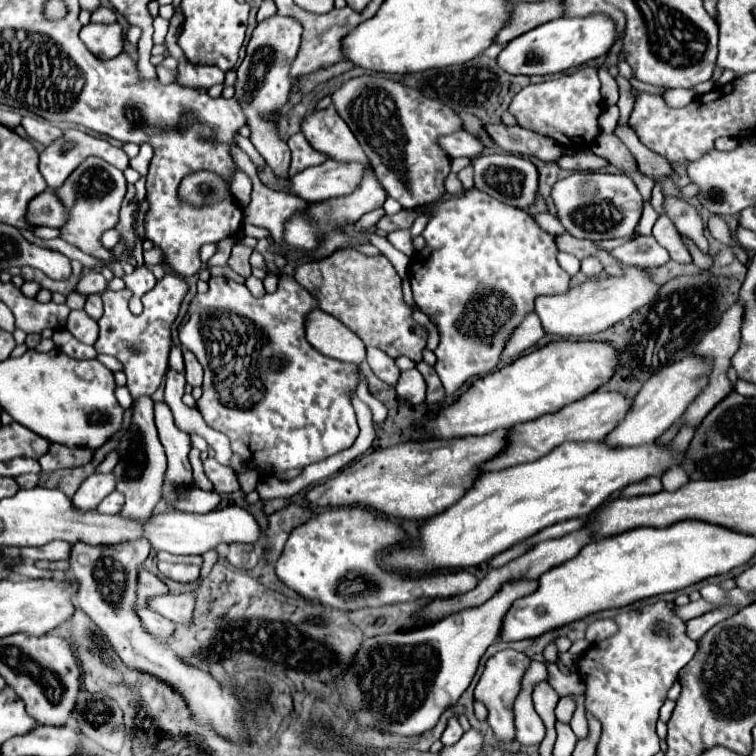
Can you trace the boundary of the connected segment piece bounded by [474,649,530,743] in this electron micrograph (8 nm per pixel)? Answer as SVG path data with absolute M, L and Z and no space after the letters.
M506 649L506 651L498 651L496 655L492 655L486 661L486 669L476 685L474 697L478 701L482 701L488 707L488 723L494 729L494 735L498 737L500 743L512 741L514 739L514 715L512 715L512 703L514 703L514 695L518 693L518 683L522 681L522 675L526 673L526 667L530 665L530 659L526 659L526 655Z

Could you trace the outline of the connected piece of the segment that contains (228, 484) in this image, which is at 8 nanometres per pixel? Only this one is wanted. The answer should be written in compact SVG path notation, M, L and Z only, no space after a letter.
M212 457L204 459L204 473L212 481L216 493L232 493L232 491L240 489L236 473L230 467L218 465L216 459L212 459Z

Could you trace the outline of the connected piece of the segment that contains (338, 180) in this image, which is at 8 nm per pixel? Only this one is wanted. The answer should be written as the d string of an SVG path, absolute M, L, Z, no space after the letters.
M328 159L318 167L308 167L290 177L290 189L308 203L326 201L354 193L362 183L364 173L366 167L362 163L338 163Z

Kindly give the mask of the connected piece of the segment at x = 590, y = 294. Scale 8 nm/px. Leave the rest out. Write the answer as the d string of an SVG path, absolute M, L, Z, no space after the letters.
M626 267L622 275L614 277L596 277L586 279L584 283L568 289L562 295L552 297L538 297L536 299L536 313L542 321L542 327L550 335L560 337L586 337L608 329L610 325L630 317L640 307L648 305L660 291L660 285L652 281L646 269Z

